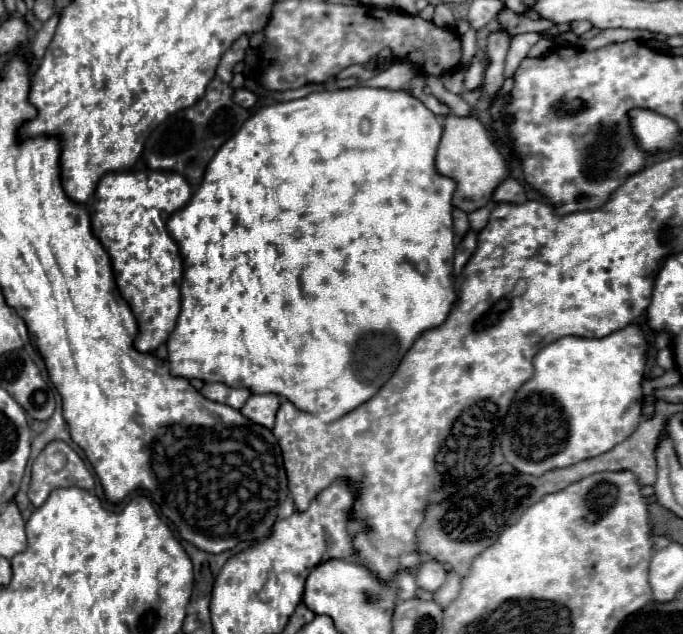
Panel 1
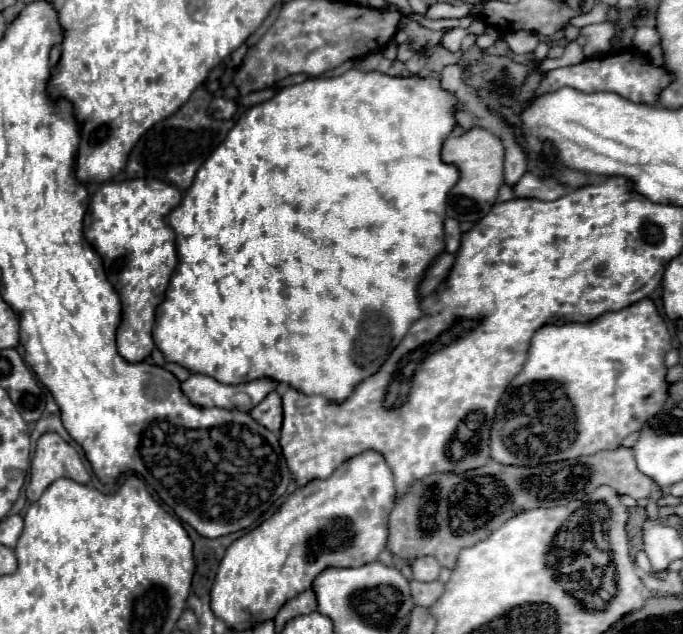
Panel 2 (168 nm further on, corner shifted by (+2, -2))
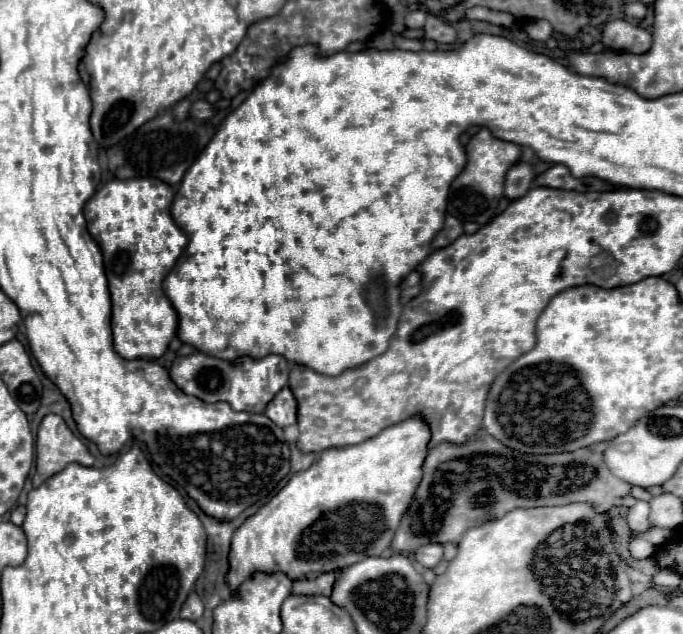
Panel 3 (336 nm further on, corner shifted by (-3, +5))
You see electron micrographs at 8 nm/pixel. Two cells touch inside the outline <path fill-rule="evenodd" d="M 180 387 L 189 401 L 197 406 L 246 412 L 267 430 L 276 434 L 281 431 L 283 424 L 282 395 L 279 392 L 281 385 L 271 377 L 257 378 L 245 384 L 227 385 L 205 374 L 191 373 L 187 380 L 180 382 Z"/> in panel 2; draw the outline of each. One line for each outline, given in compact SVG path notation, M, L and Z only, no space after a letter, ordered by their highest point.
M191 373L187 380L180 382L181 391L193 404L204 408L223 408L248 413L254 406L261 403L270 392L279 391L280 382L271 377L257 378L245 384L227 385L218 382L211 376L200 373Z
M279 391L270 392L257 406L248 412L251 418L265 426L267 430L279 434L283 424L282 395Z

